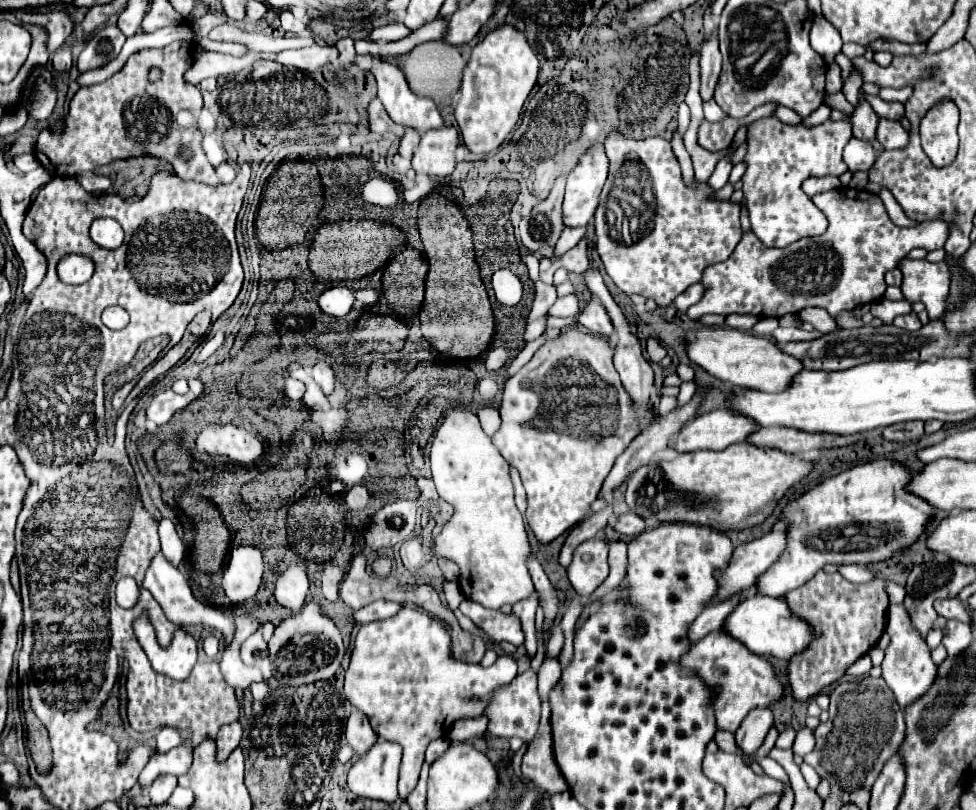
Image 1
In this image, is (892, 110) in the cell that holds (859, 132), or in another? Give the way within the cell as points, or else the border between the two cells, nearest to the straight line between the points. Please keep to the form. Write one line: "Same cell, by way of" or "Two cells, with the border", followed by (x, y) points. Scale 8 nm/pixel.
Two cells, with the border (866, 95), (865, 97), (868, 99), (868, 102), (871, 103), (872, 108), (876, 111), (876, 114), (878, 114), (878, 116), (881, 119)

